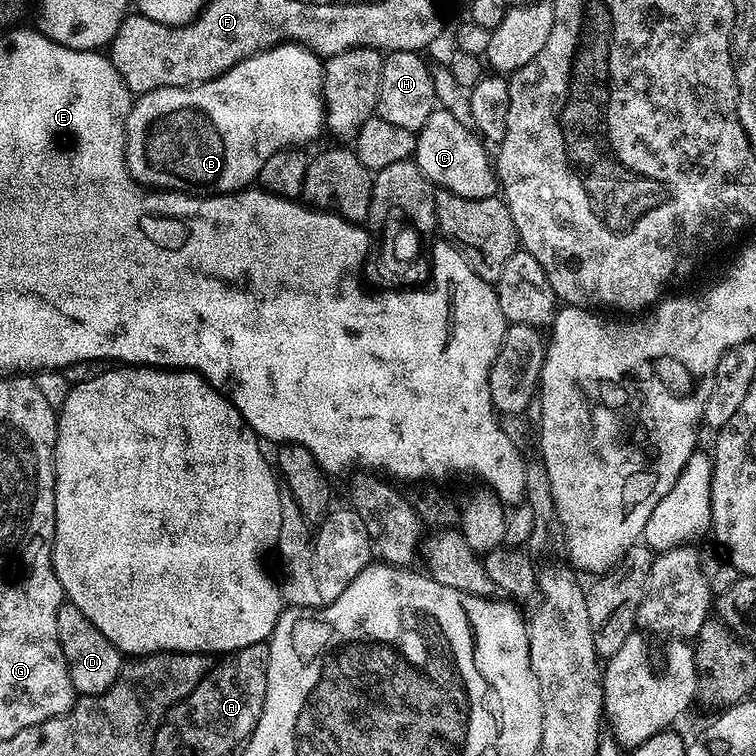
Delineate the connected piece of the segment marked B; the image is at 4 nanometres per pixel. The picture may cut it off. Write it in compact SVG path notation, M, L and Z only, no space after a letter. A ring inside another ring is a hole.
M238 62L228 72L218 78L206 81L205 84L194 84L190 88L159 88L149 92L141 92L135 97L132 109L124 122L124 153L128 159L128 169L138 183L153 190L169 192L186 192L201 196L223 196L226 192L238 192L257 183L262 166L266 166L266 158L283 148L295 148L307 145L307 140L316 140L320 131L326 128L326 101L324 99L324 76L248 76L248 63ZM212 120L216 120L216 128L220 128L220 136L212 136Z

